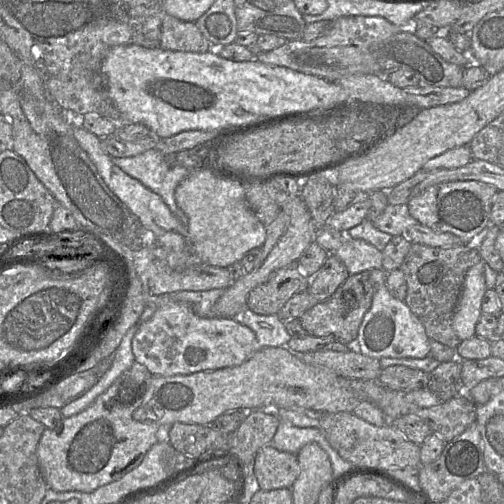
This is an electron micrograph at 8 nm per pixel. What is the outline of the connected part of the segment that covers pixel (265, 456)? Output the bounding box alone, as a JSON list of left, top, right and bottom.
[253,445,299,490]

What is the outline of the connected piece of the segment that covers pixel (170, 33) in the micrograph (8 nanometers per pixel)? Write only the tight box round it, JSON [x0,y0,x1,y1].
[161,14,210,53]

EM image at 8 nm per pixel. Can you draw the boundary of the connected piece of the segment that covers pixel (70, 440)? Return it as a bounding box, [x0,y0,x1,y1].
[36,361,168,492]

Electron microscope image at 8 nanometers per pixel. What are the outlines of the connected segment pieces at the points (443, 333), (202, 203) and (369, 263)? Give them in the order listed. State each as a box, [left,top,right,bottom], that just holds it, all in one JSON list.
[[400,242,482,349],[175,169,266,268],[333,239,382,275]]

